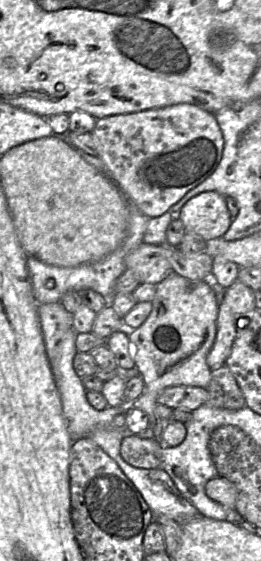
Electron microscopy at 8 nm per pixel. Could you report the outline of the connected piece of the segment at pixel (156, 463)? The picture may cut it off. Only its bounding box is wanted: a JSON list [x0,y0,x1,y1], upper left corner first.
[120,434,163,469]

